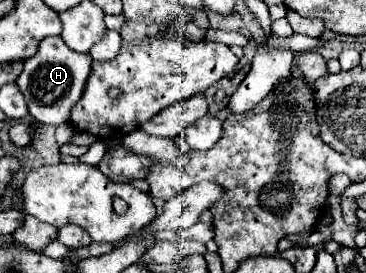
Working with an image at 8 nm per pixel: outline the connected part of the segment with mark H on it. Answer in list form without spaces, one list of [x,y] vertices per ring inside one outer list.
[[[46,37],[34,57],[24,63],[16,85],[20,87],[30,115],[48,125],[62,125],[70,121],[70,109],[80,101],[88,75],[92,71],[92,57],[72,51],[62,37]]]

